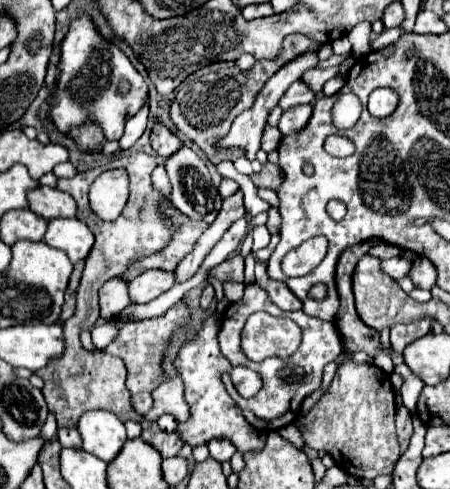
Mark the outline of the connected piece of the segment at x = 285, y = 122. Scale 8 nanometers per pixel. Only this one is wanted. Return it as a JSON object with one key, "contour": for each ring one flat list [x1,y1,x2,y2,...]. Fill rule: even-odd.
{"contour":[[302,104,302,106,294,106,290,110,286,110,280,118,280,124,278,124,278,130,282,132,282,136,286,134,294,134,298,130,302,130,308,120,312,116,312,104]]}

